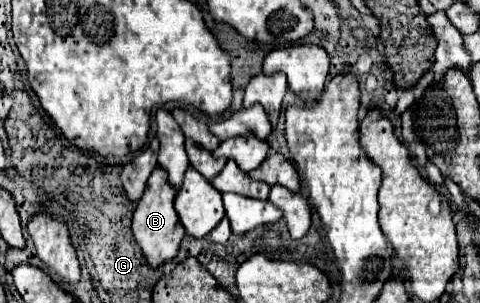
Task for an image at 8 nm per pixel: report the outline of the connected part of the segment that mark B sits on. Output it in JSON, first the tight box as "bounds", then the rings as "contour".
{"bounds":[132,168,186,268],"contour":[[[156,168],[152,176],[148,178],[148,186],[144,196],[138,200],[134,218],[132,218],[132,232],[138,242],[138,246],[144,250],[144,256],[152,268],[158,268],[160,264],[176,258],[180,250],[180,242],[186,234],[176,210],[174,210],[174,198],[176,198],[176,188],[168,182],[168,174],[164,168]]]}

